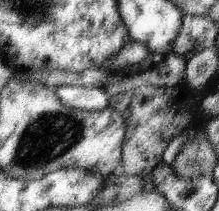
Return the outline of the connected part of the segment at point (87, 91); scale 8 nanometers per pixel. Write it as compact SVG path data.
M62 86L54 90L63 104L87 112L106 109L112 101L109 93L100 86Z

